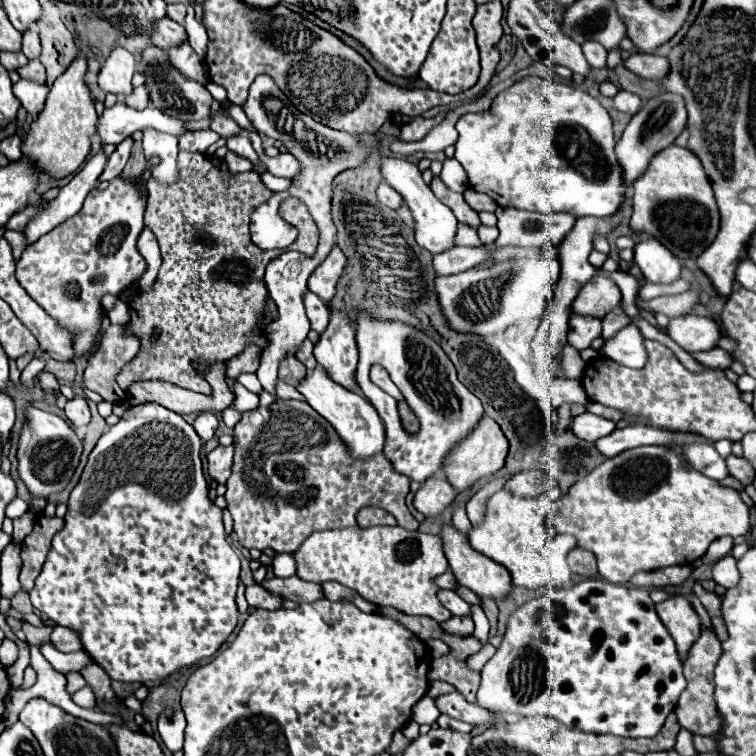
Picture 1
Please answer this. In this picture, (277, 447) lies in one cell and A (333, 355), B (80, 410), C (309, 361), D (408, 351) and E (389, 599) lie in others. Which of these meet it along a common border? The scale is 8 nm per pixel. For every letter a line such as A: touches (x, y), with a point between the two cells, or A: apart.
A: apart
B: apart
C: apart
D: touches (395, 469)
E: touches (322, 530)

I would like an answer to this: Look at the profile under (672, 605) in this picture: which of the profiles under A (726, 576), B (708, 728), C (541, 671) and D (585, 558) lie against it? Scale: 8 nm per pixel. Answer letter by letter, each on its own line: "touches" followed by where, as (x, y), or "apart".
A: apart
B: touches (693, 645)
C: touches (669, 633)
D: apart

